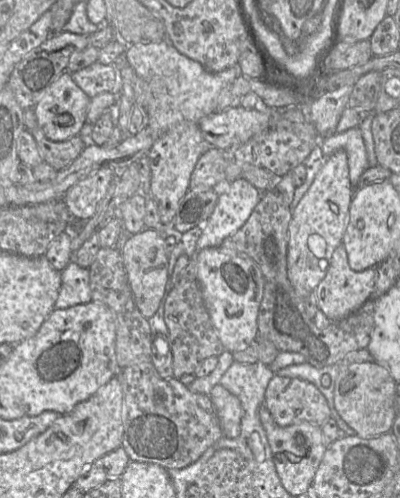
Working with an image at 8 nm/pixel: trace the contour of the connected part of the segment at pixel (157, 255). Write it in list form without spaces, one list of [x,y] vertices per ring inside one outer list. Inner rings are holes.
[[[144,227],[139,233],[127,238],[120,253],[135,305],[143,317],[149,319],[160,306],[167,282],[169,254],[164,235]]]

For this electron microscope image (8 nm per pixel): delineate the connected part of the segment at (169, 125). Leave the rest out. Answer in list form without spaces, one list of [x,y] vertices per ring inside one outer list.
[[[168,39],[127,45],[125,57],[127,64],[151,88],[151,103],[145,110],[146,125],[165,132],[155,141],[147,158],[151,169],[151,197],[157,204],[161,222],[171,227],[179,203],[189,190],[197,161],[213,147],[204,139],[198,123],[216,113],[221,91],[241,74],[237,66],[218,73],[209,72],[199,62],[181,54]]]

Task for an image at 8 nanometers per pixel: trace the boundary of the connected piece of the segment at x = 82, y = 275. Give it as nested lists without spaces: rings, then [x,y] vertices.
[[[70,261],[61,271],[61,287],[54,308],[66,309],[92,301],[89,271]]]

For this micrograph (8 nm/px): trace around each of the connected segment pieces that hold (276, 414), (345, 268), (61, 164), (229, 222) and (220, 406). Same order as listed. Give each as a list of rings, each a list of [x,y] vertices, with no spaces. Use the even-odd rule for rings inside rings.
[[[277,374],[269,381],[263,405],[281,427],[299,423],[321,426],[332,418],[326,398],[314,384]]]
[[[340,245],[333,252],[325,277],[313,292],[317,307],[331,322],[339,321],[372,299],[375,280],[376,271],[374,268],[367,268],[363,271],[352,270],[348,264],[345,248]]]
[[[33,108],[23,109],[23,119],[24,129],[35,139],[43,161],[57,171],[69,166],[85,147],[85,140],[81,135],[61,142],[49,140],[38,126]]]
[[[223,179],[213,189],[218,195],[217,203],[202,227],[196,252],[219,247],[224,239],[237,232],[262,197],[262,193],[245,179]]]
[[[219,383],[212,388],[208,396],[215,408],[223,435],[228,438],[238,438],[243,416],[243,408],[239,399]]]

